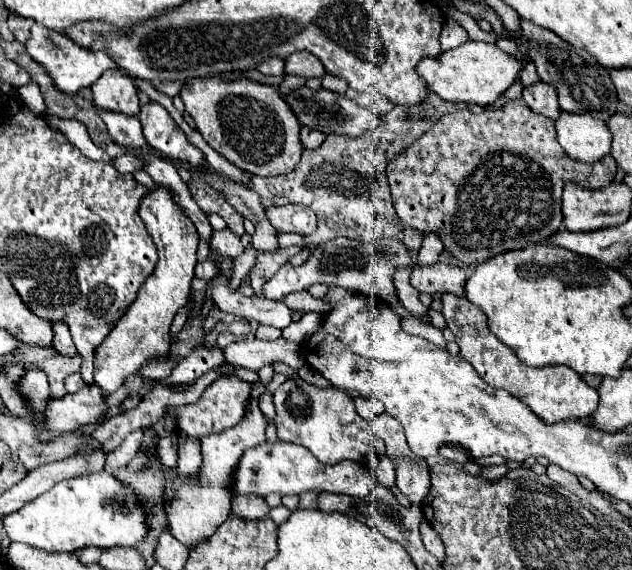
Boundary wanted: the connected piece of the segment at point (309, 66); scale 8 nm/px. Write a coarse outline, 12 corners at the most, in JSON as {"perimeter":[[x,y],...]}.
{"perimeter":[[309,51],[287,57],[285,73],[323,77],[325,67]]}

